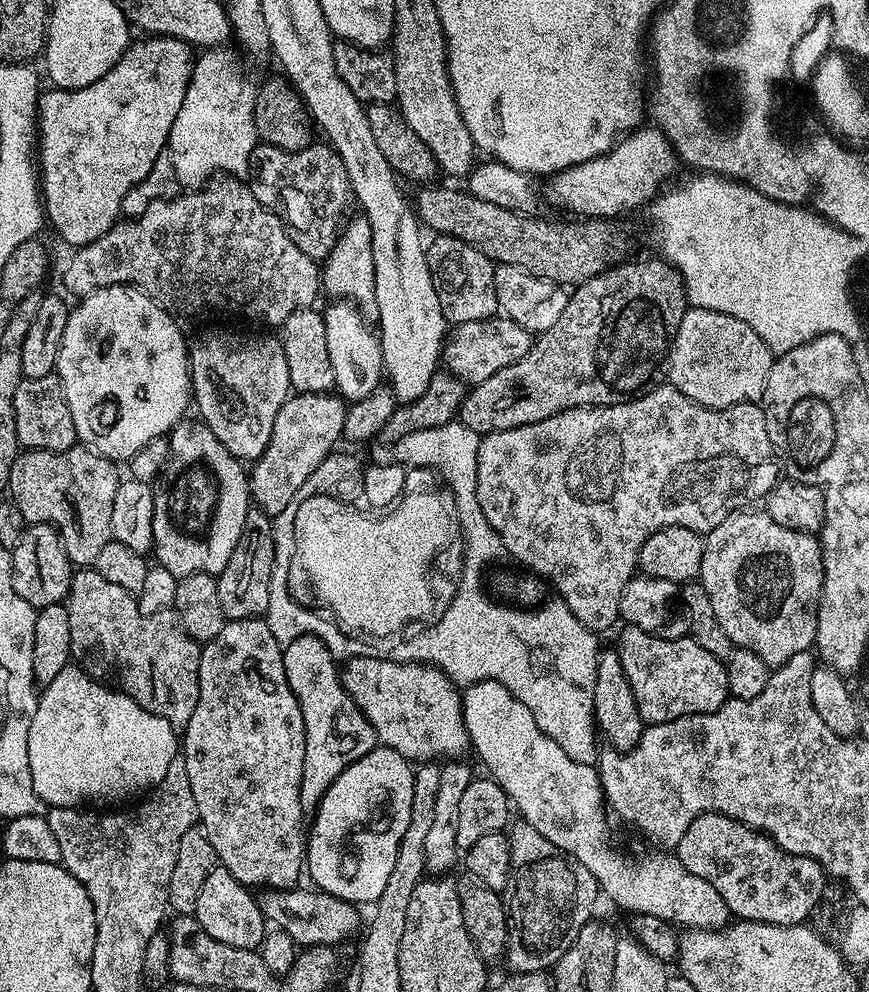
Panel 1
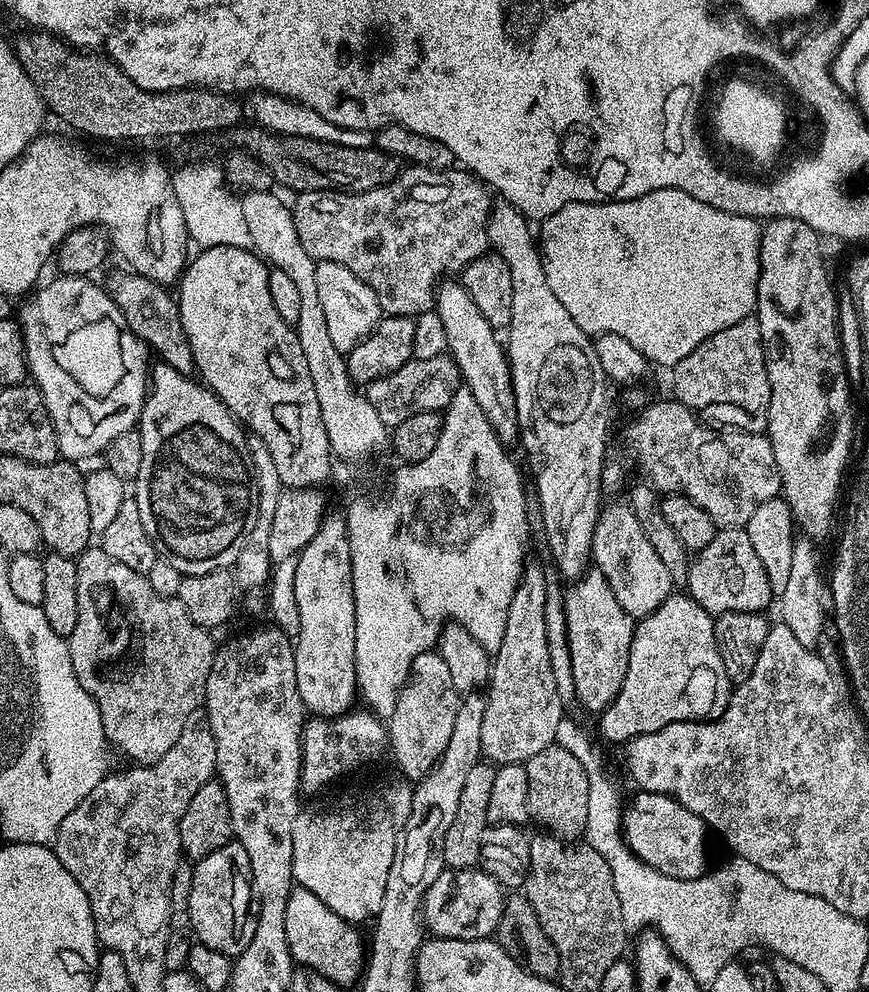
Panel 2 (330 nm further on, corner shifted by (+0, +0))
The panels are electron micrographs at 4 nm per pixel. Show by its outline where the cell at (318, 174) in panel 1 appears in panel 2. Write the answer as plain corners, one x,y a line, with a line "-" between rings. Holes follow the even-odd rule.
408,166
401,170
390,182
386,182
374,190
353,193
338,192
335,190
301,192
295,197
295,203
292,204
291,209
294,226
298,230
298,239
302,241
302,246
306,246
306,254
310,254
312,259
317,262
321,260
325,260
326,262
338,262
342,266
346,266
346,270
350,270
355,276
362,278
362,282
366,282
366,286
370,286
370,290
374,290
374,294
380,299
380,310
383,315
411,316
415,318
433,307
436,298
436,289
441,281
451,277
453,274
463,273
464,268
470,262
474,262
474,258
483,256
489,251
488,216
492,213
493,203
493,197
490,195
486,185
476,179
476,177
467,170
435,172
429,168

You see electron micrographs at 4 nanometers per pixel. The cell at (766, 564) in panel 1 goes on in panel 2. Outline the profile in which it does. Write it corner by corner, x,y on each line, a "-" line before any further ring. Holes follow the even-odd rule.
743,527
720,528
710,546
691,557
686,592
694,602
698,602
698,606
702,606
702,610
711,612
713,617
723,612
763,613
764,607
774,600
770,578
766,578
762,561
758,559
758,554
754,554
754,545
750,543

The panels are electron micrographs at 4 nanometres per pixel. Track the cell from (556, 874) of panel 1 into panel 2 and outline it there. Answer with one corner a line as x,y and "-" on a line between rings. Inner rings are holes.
551,744
546,750
538,750
534,758
524,764
526,778
530,782
528,814
533,821
541,824
545,833
558,837
565,842
572,842
583,833
586,822
586,805
590,795
590,782
586,770
570,750

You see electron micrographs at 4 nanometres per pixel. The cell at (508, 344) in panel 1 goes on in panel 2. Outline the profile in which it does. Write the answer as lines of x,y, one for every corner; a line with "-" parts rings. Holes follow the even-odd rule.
443,354
434,358
407,360
401,368
394,370
394,374
386,374
380,380
370,382
366,386
366,395
378,418
382,418
389,429
394,429
413,414
443,413
461,386
458,366
451,355

